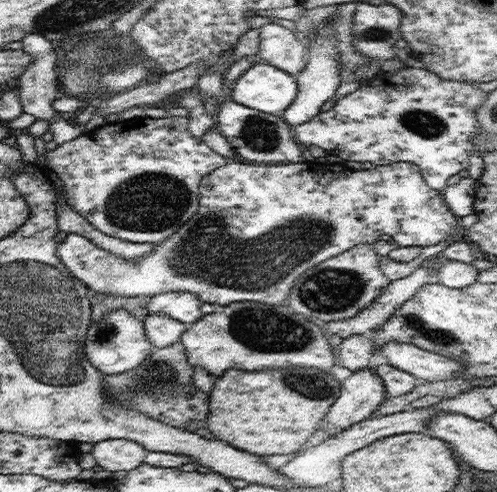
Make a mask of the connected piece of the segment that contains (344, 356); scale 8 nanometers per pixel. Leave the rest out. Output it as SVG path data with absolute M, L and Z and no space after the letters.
M353 334L344 337L338 347L337 357L340 366L348 372L365 369L374 353L374 342L371 336Z

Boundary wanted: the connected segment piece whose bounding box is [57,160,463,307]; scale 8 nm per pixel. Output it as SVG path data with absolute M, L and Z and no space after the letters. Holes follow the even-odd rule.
M234 160L227 162L224 166L216 168L204 176L200 181L199 188L199 209L198 212L186 224L183 224L170 238L166 239L164 243L160 243L154 247L154 250L146 256L135 258L135 260L125 260L120 258L117 254L112 254L104 250L92 241L79 236L76 233L69 233L66 238L58 243L57 255L62 261L62 264L80 281L84 284L85 290L92 289L95 293L114 293L123 297L153 297L154 295L182 291L198 295L202 303L210 302L212 304L220 304L226 306L230 303L254 301L273 305L284 305L287 302L288 293L292 288L293 282L308 268L316 266L316 264L328 260L331 256L336 256L350 250L358 244L372 244L374 245L380 238L387 234L392 238L392 243L398 247L421 246L427 247L430 245L438 245L440 242L450 242L459 239L462 236L463 228L458 221L458 217L451 211L451 208L446 204L441 191L430 188L424 182L423 176L420 172L420 167L410 162L392 163L380 166L367 166L361 170L349 169L346 164L341 163L317 163L314 161L302 161L297 163L274 163L273 165L267 163L240 163ZM454 228L461 231L459 236L452 237L455 233Z

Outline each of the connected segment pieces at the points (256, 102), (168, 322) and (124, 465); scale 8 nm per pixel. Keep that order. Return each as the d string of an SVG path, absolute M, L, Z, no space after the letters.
M256 63L236 80L230 98L260 112L281 115L297 94L296 77L271 64Z
M164 313L148 315L143 323L148 340L151 340L156 348L164 348L178 342L182 333L188 328L183 322Z
M111 439L96 443L91 451L97 469L129 472L144 464L147 454L142 445L125 439Z

